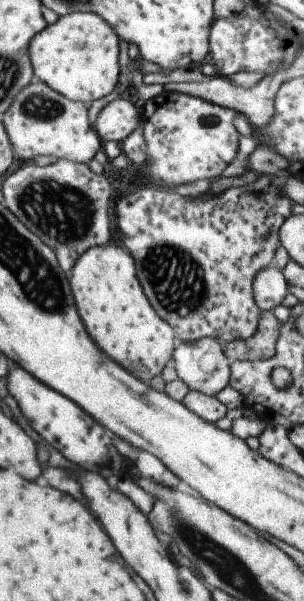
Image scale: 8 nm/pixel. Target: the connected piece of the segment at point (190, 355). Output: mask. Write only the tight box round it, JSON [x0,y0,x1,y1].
[170,339,229,396]

